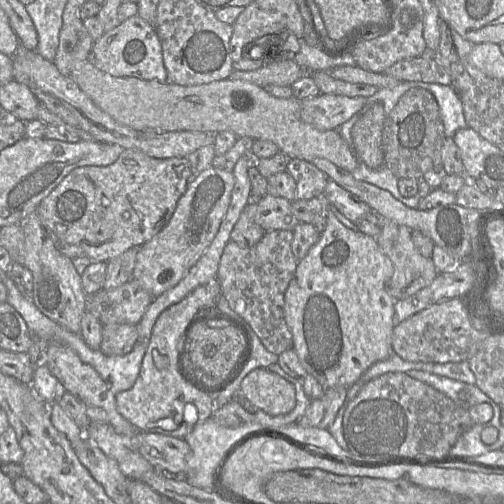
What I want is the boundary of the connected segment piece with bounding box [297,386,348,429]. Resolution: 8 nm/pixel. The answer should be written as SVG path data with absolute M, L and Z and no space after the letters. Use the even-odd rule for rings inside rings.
M339 386L325 390L321 398L310 402L305 414L297 423L303 427L328 429L345 402L347 389Z

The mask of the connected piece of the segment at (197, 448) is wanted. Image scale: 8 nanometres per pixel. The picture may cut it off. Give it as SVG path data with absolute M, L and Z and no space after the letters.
M212 418L207 419L204 423L196 425L191 433L185 438L191 449L190 458L187 467L182 476L190 485L204 489L212 490L212 482L218 476L221 463L225 454L235 446L247 433L263 428L258 423L243 422L237 428L224 427Z

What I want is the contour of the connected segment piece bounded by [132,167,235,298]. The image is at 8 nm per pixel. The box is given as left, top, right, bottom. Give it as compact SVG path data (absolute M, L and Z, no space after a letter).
M214 167L193 177L166 226L139 247L132 279L153 298L176 286L211 245L227 213L234 184L233 172Z

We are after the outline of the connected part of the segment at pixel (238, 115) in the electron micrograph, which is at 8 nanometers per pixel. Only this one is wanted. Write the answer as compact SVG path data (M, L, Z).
M91 59L77 64L70 78L103 112L117 123L137 131L229 131L237 137L273 142L280 152L291 159L312 163L315 159L324 158L349 172L358 166L357 157L338 130L321 131L302 121L302 100L294 96L276 98L263 87L250 82L228 78L207 84L181 86L134 77L114 77L100 70Z

